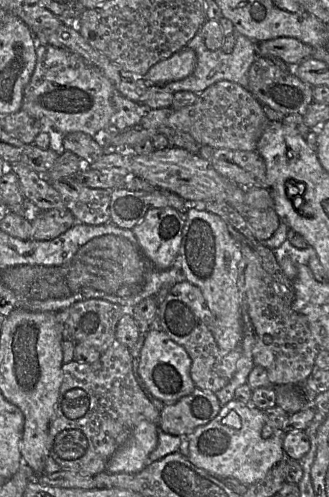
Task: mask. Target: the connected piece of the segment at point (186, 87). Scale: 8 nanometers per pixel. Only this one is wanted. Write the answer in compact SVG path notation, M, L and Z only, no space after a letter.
M198 33L187 44L187 48L194 50L196 53L197 62L193 73L185 79L158 87L169 93L187 91L198 94L203 92L209 86L225 80L239 84L247 89L249 69L256 57L258 57L256 54L257 44L258 43L254 43L247 37L237 33L235 34L234 48L230 53L225 53L221 49L212 51L206 48L201 34Z

